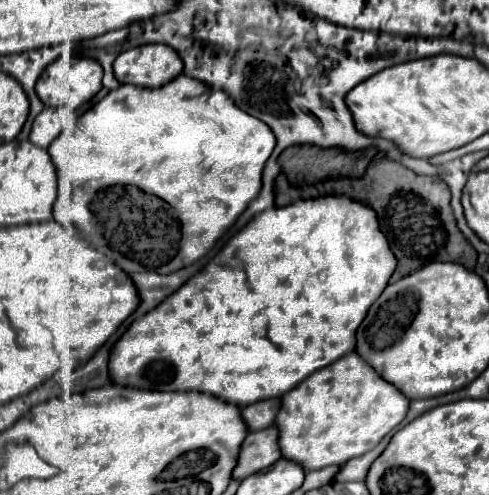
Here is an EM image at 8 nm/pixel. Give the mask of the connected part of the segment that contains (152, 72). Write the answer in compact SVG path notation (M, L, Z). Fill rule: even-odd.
M145 44L123 52L115 60L113 70L121 84L159 88L183 72L183 62L171 46Z

